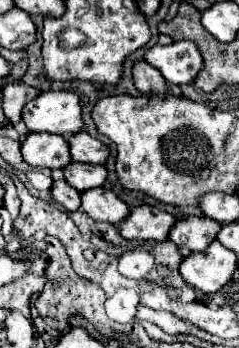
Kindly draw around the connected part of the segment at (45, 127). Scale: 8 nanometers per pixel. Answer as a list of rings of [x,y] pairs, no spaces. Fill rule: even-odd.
[[[42,92],[26,104],[22,118],[32,132],[50,132],[70,138],[84,130],[80,98],[74,92]]]

